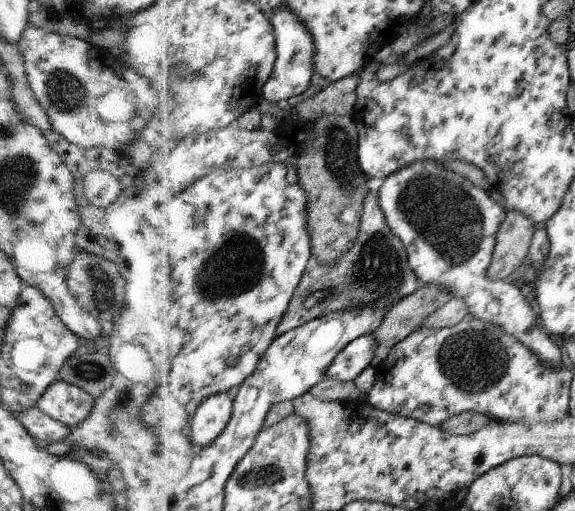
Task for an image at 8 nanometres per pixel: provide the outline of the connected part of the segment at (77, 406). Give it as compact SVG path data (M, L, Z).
M57 380L48 386L36 407L53 420L59 421L69 429L74 429L88 418L94 400L94 397L78 386Z

